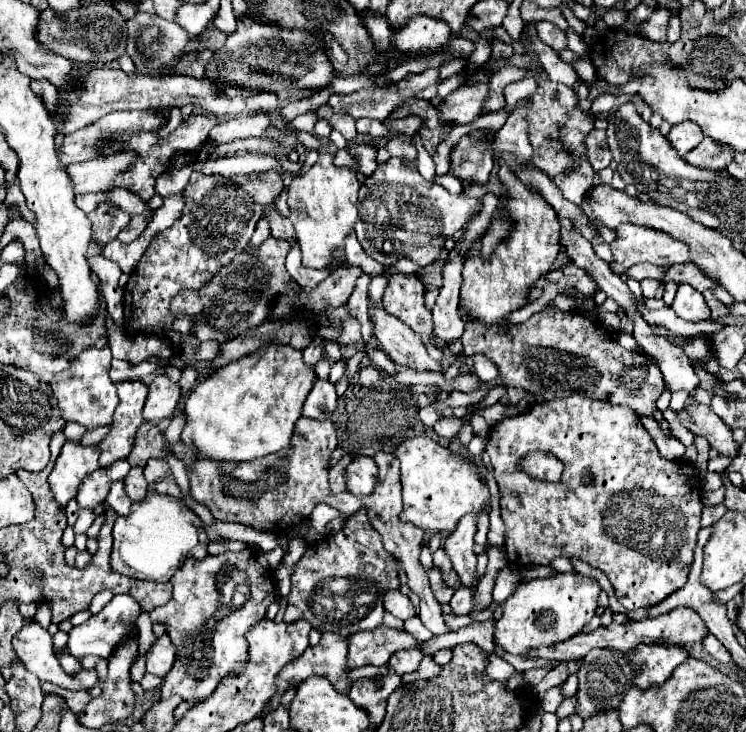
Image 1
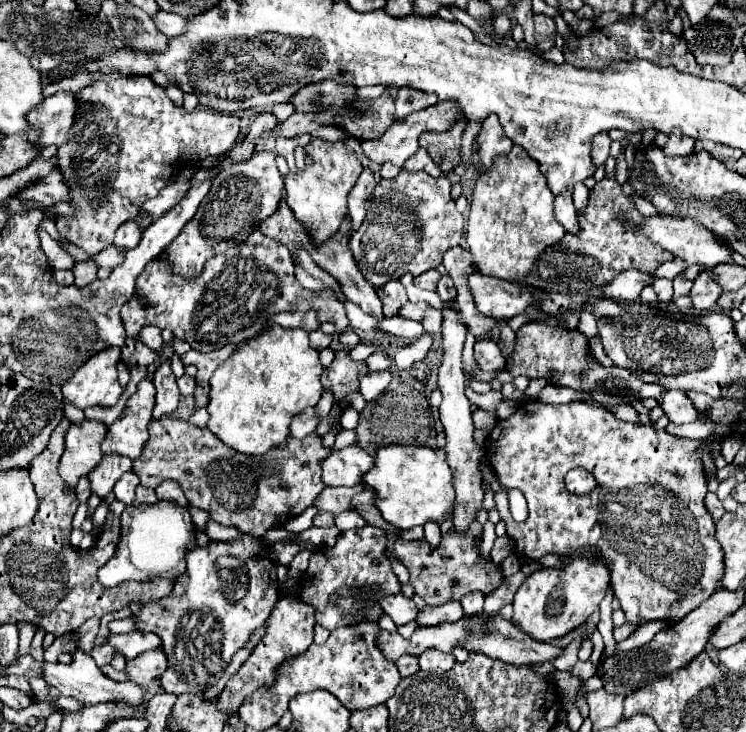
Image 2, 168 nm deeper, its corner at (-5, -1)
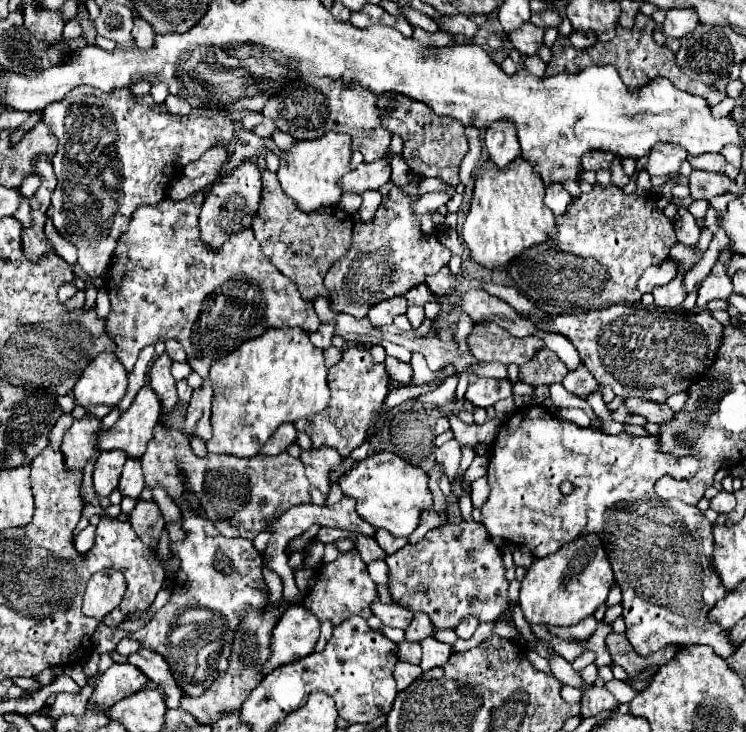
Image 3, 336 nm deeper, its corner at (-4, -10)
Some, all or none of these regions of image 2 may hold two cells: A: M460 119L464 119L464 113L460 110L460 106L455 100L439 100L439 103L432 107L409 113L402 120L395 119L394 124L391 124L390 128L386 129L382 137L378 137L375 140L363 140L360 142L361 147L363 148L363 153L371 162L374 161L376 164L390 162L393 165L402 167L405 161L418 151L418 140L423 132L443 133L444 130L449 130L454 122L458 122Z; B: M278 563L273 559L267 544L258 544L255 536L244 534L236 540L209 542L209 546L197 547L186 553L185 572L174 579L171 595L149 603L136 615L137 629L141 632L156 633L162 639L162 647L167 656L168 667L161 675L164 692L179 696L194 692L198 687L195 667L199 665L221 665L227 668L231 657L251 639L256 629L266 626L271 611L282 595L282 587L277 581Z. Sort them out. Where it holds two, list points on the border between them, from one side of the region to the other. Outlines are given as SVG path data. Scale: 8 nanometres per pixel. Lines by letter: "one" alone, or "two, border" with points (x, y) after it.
A: one
B: one

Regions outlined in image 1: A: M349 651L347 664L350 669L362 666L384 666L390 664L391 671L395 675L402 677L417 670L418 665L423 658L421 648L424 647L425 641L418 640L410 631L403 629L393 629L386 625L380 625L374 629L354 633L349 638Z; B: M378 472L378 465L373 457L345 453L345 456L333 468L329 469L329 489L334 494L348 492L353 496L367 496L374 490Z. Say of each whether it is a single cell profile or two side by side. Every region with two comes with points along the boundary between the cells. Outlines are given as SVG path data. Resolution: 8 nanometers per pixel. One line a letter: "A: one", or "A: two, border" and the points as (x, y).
A: two, border (420, 649), (412, 647), (409, 650), (396, 651), (389, 658), (388, 662)
B: two, border (354, 454), (346, 465), (344, 473), (344, 483), (347, 491)

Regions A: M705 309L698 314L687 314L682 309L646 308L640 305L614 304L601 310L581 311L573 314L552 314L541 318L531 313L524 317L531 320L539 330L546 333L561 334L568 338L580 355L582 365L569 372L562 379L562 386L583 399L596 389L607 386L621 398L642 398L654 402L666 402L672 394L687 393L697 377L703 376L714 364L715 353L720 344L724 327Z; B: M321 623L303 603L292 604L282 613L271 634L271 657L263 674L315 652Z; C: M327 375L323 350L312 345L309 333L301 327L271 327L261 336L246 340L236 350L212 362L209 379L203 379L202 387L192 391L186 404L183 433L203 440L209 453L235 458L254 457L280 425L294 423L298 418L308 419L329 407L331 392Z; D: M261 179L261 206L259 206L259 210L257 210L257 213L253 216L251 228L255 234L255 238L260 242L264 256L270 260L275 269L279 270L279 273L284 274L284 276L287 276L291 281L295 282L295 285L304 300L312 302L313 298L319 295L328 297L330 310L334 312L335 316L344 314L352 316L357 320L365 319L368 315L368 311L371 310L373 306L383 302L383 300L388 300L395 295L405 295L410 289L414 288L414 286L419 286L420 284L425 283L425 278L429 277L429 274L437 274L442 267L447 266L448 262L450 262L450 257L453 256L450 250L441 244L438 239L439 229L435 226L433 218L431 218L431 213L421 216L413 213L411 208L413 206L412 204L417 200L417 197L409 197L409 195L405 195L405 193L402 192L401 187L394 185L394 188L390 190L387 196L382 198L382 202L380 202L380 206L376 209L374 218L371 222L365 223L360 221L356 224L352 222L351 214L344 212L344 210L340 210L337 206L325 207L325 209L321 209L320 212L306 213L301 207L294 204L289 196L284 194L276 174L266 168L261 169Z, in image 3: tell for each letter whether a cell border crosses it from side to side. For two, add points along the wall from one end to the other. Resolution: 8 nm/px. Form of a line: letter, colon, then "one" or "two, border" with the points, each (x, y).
A: two, border (582, 365), (592, 376), (601, 386)
B: one
C: two, border (209, 379), (212, 391), (210, 402), (210, 428), (212, 433), (206, 443)
D: two, border (355, 223), (349, 247), (323, 275), (323, 285), (330, 292), (328, 296)

